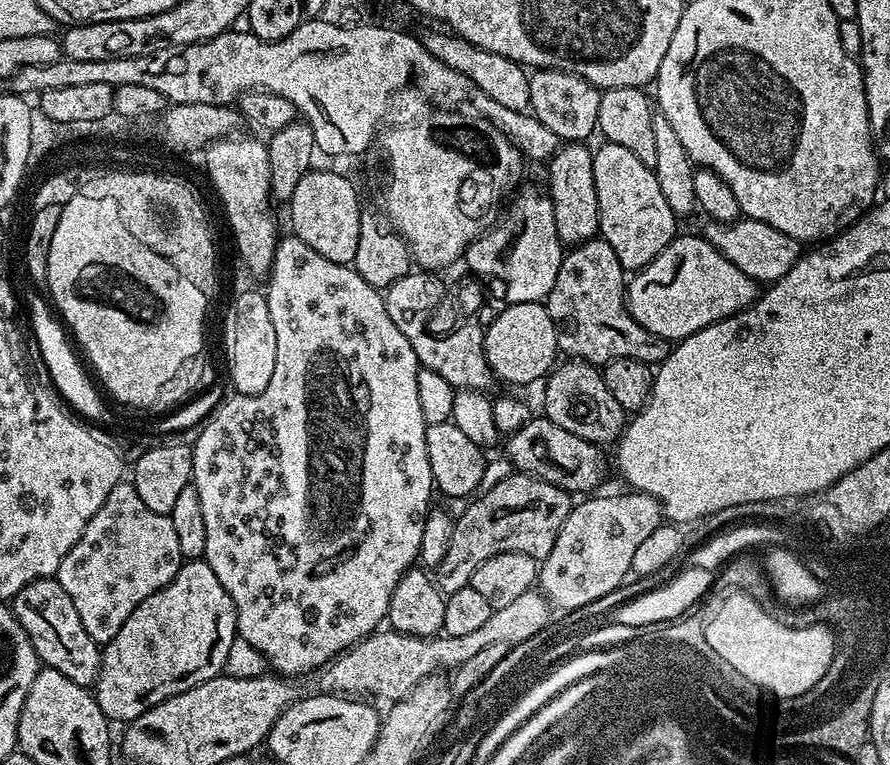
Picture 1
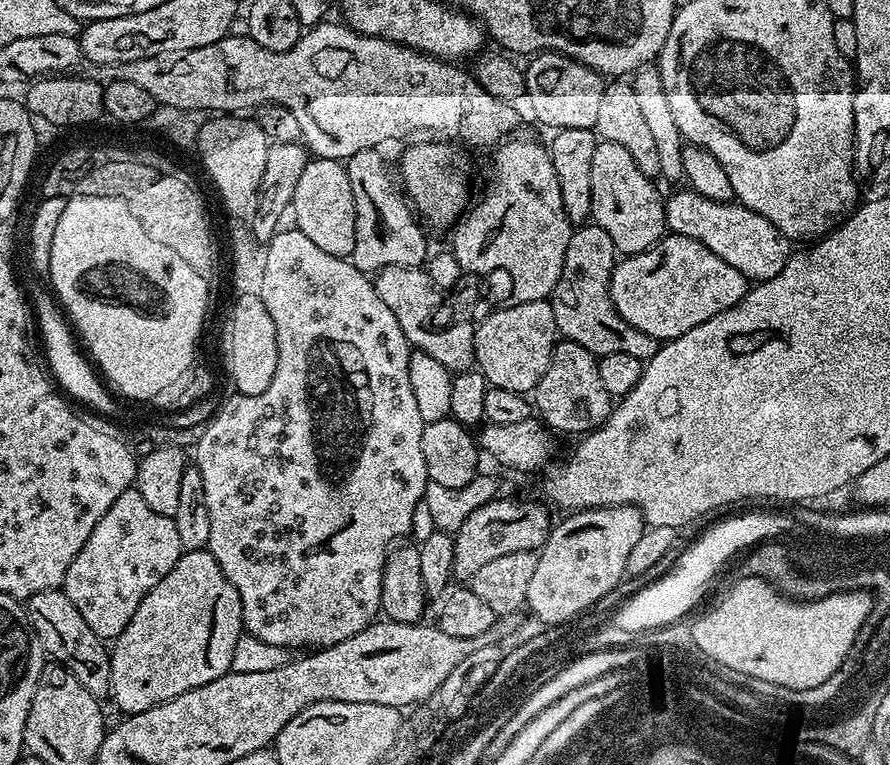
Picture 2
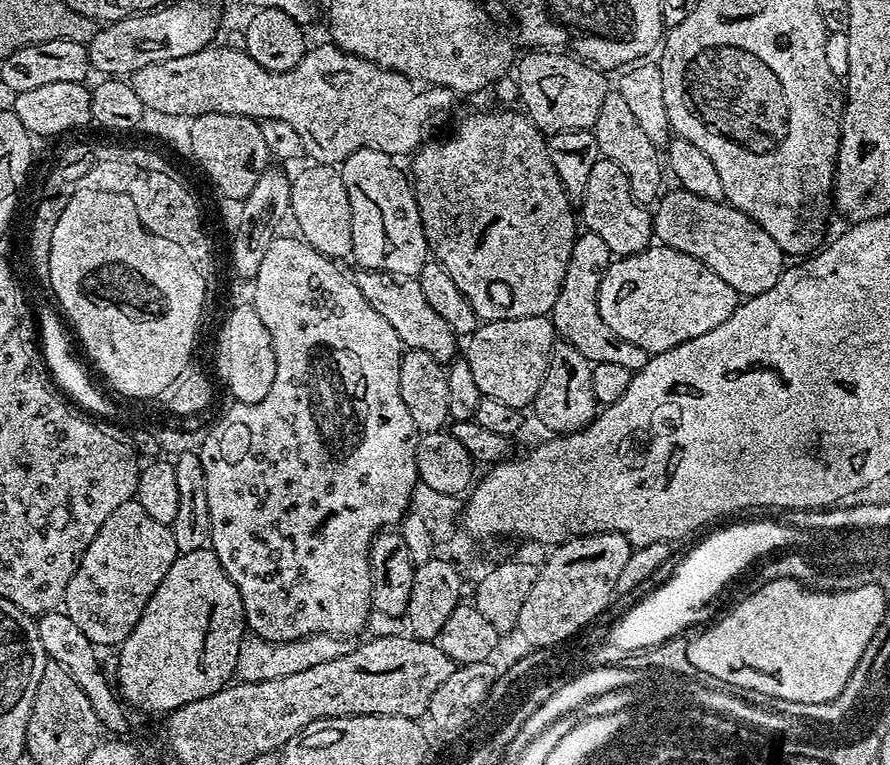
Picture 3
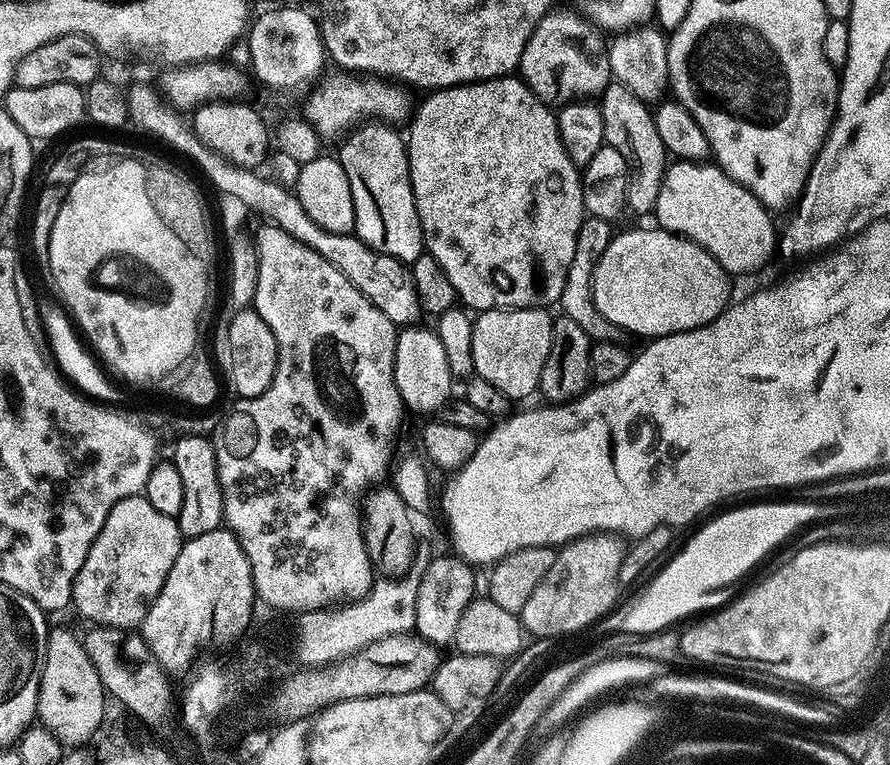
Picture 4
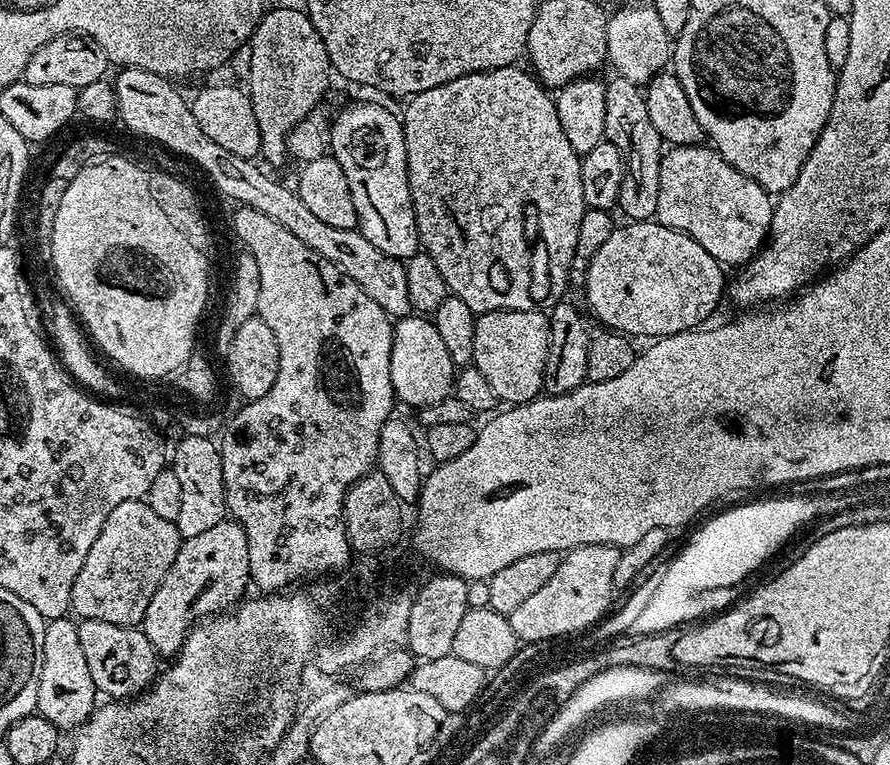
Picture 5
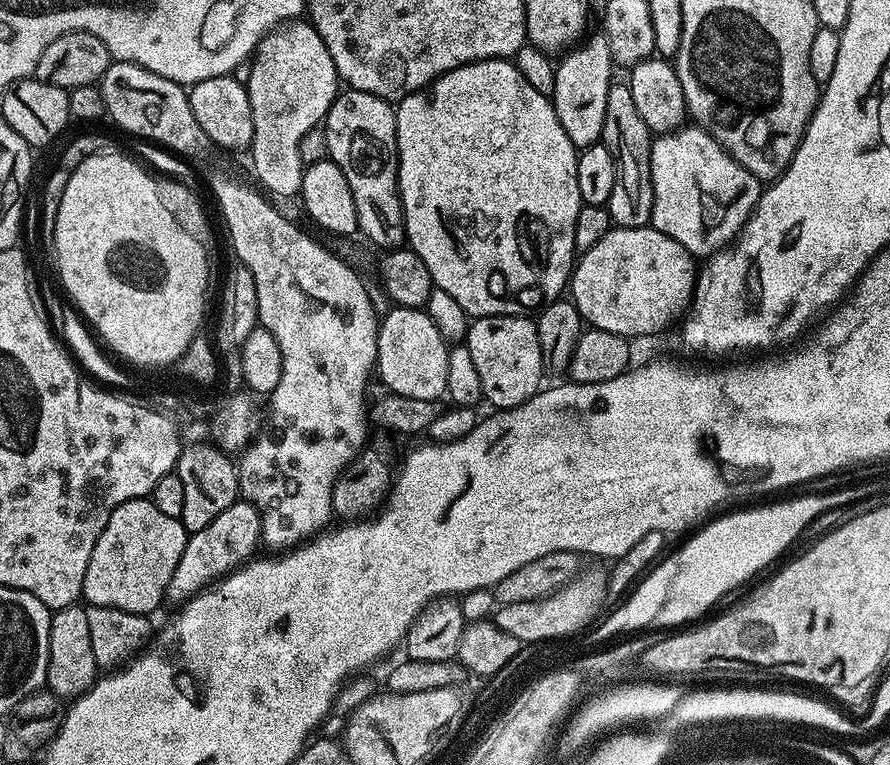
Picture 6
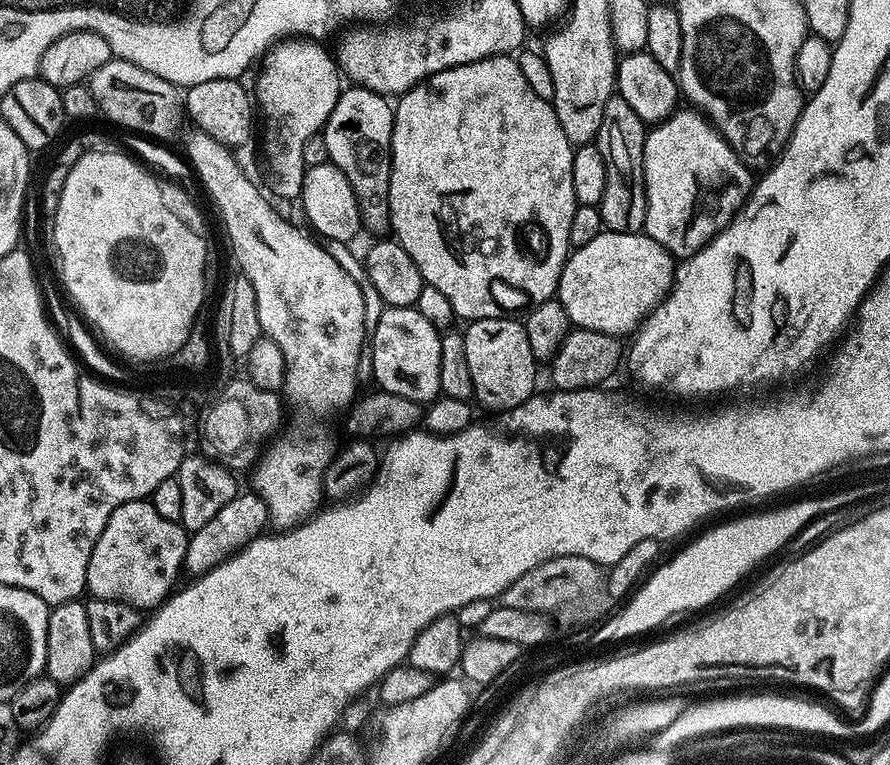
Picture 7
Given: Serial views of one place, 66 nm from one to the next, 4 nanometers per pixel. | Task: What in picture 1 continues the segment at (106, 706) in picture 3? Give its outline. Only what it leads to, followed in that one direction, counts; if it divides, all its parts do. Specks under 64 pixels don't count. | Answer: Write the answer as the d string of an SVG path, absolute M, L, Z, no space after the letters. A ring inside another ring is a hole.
M55 578L35 580L22 586L22 590L12 597L10 607L18 622L22 622L22 630L26 630L43 667L66 674L70 682L78 682L78 686L83 688L91 689L95 685L100 678L101 645L86 634L86 626L82 626L82 618L78 618L78 610L74 610L70 594L62 590Z

